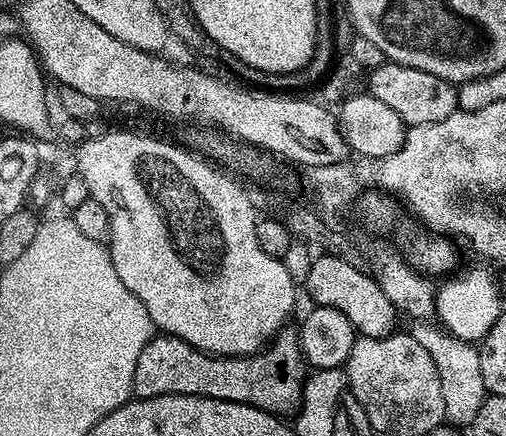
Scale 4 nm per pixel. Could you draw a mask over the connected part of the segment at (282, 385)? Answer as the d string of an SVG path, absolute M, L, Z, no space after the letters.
M285 330L274 343L254 356L210 356L199 352L185 340L167 334L153 335L152 341L138 354L132 391L141 400L170 394L205 396L249 404L281 418L295 413L304 398L306 361L300 353L297 333Z

